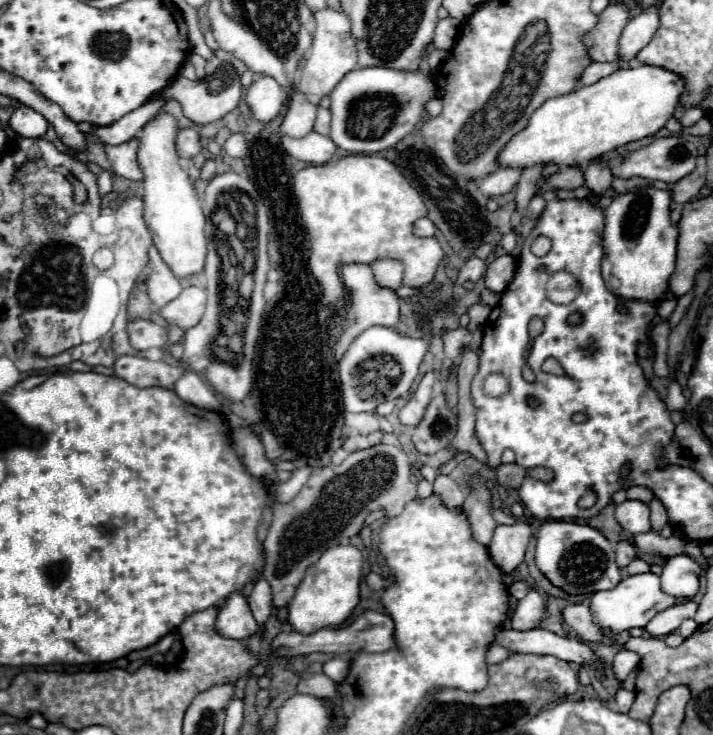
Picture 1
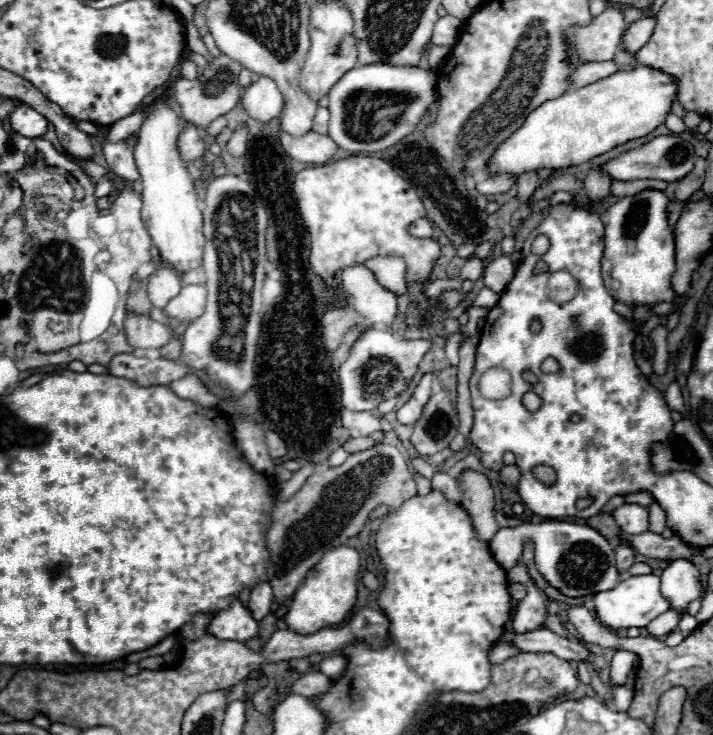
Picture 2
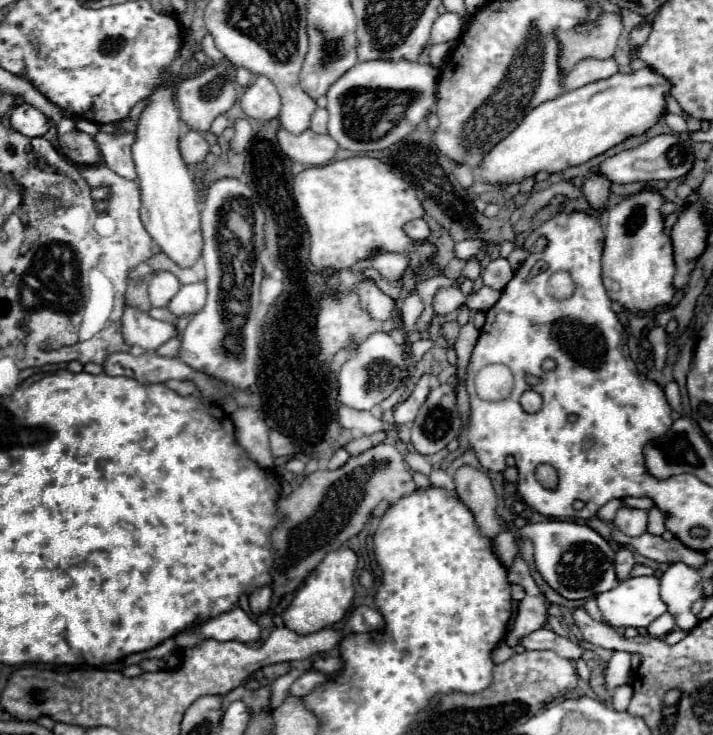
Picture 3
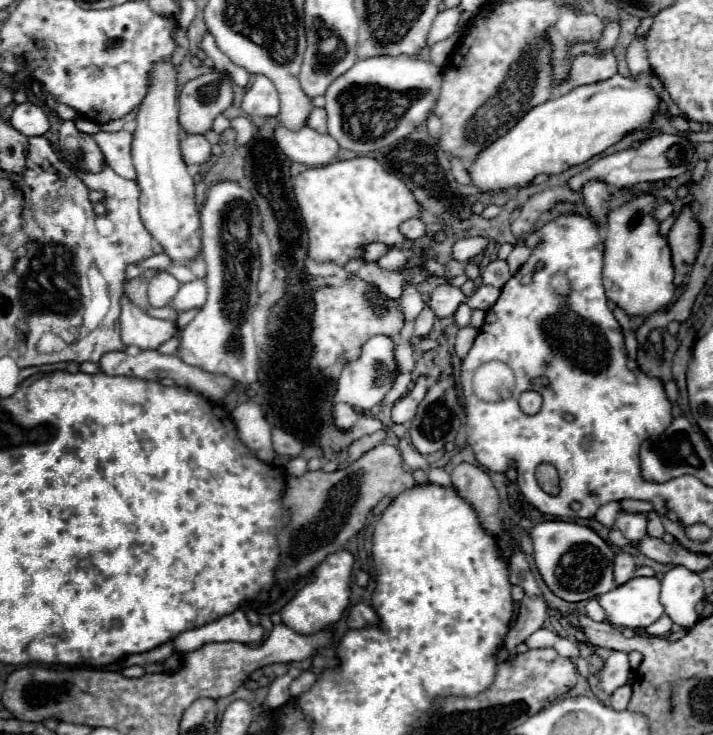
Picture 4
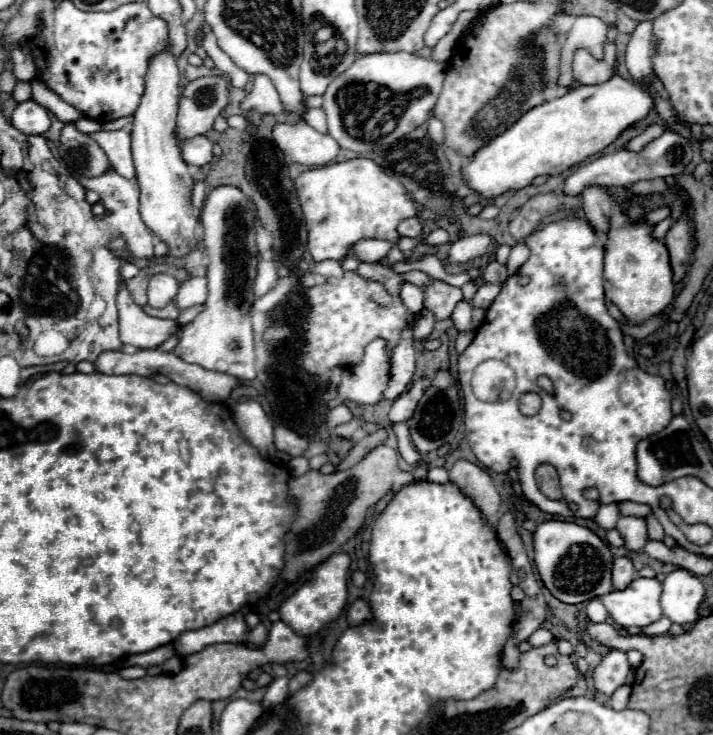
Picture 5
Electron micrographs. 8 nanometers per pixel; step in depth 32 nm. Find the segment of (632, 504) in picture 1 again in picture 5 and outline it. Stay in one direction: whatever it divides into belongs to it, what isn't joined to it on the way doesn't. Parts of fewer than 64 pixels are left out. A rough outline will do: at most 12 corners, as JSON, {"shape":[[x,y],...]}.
{"shape":[[620,516],[616,530],[628,550],[642,550],[648,540],[646,518]]}

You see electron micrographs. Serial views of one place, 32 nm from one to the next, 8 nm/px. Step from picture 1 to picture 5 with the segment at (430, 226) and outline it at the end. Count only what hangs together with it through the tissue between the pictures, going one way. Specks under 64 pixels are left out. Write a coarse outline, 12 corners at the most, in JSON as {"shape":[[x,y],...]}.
{"shape":[[408,218],[398,224],[400,236],[422,236],[418,218]]}

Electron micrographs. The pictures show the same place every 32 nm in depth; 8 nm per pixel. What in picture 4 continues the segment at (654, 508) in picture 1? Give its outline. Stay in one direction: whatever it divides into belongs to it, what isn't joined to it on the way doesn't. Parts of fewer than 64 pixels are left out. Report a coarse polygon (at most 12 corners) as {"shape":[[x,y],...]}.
{"shape":[[648,514],[648,534],[662,538],[664,526],[660,516]]}

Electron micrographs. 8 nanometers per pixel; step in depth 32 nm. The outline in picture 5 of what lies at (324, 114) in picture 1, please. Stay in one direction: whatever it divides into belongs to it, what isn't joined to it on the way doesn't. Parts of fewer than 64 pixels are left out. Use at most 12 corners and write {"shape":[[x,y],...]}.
{"shape":[[310,108],[304,122],[318,132],[326,132],[322,108]]}

